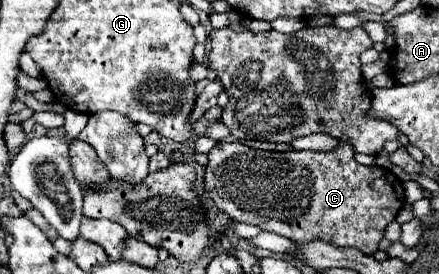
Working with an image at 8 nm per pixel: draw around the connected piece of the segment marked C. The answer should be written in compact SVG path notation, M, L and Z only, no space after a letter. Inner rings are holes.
M339 141L337 149L333 151L259 151L251 149L243 143L219 143L209 153L209 163L205 167L205 191L209 193L211 201L233 217L239 223L257 225L265 231L273 231L287 239L309 243L309 241L325 241L335 247L355 247L361 249L365 255L373 255L377 251L379 241L383 239L385 227L395 219L399 209L405 203L403 183L393 177L383 167L365 167L355 161L355 149Z

